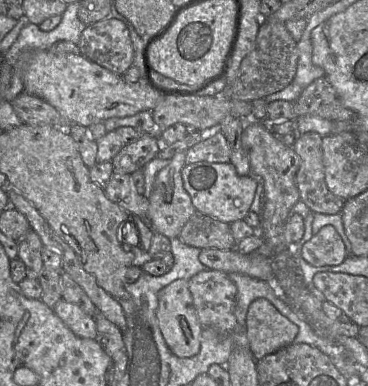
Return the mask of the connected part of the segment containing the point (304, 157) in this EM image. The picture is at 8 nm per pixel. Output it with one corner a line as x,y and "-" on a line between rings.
316,132
300,134
292,148
299,157
296,183
303,201
313,213
339,214
345,200
334,195
325,182
322,138

